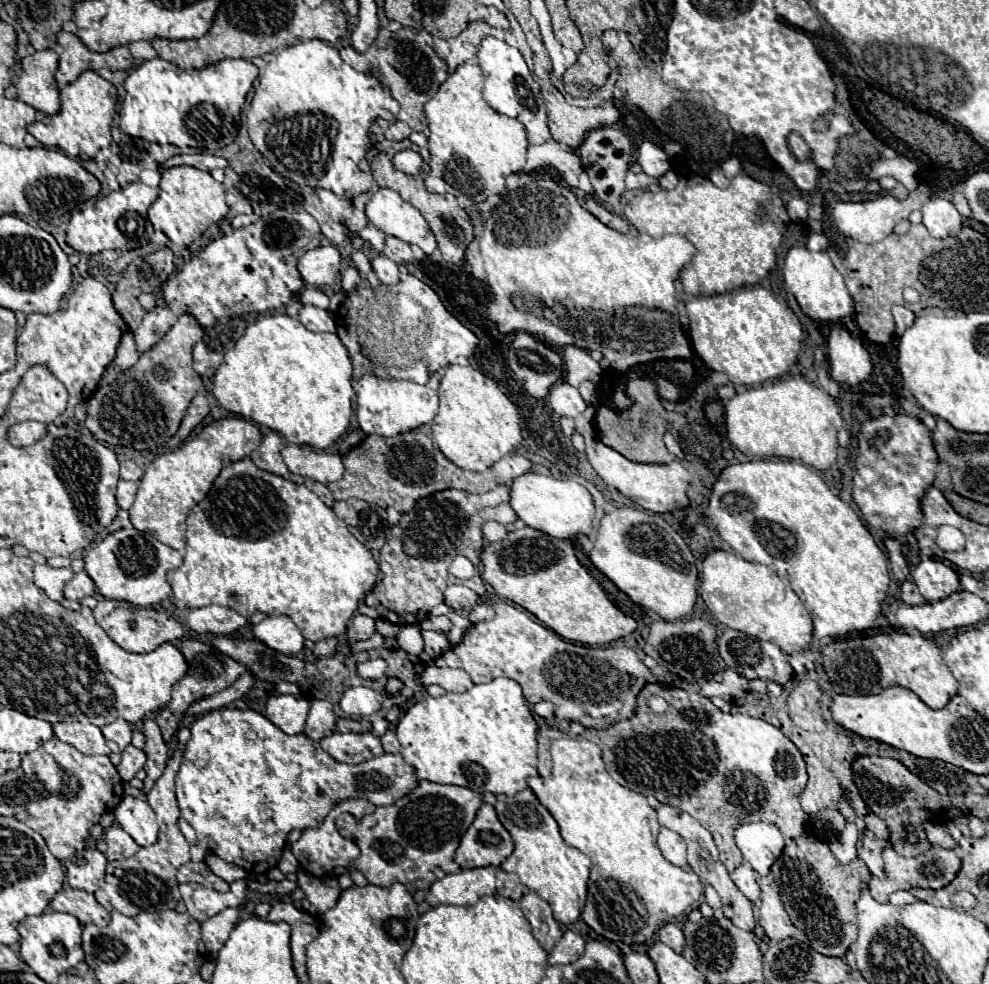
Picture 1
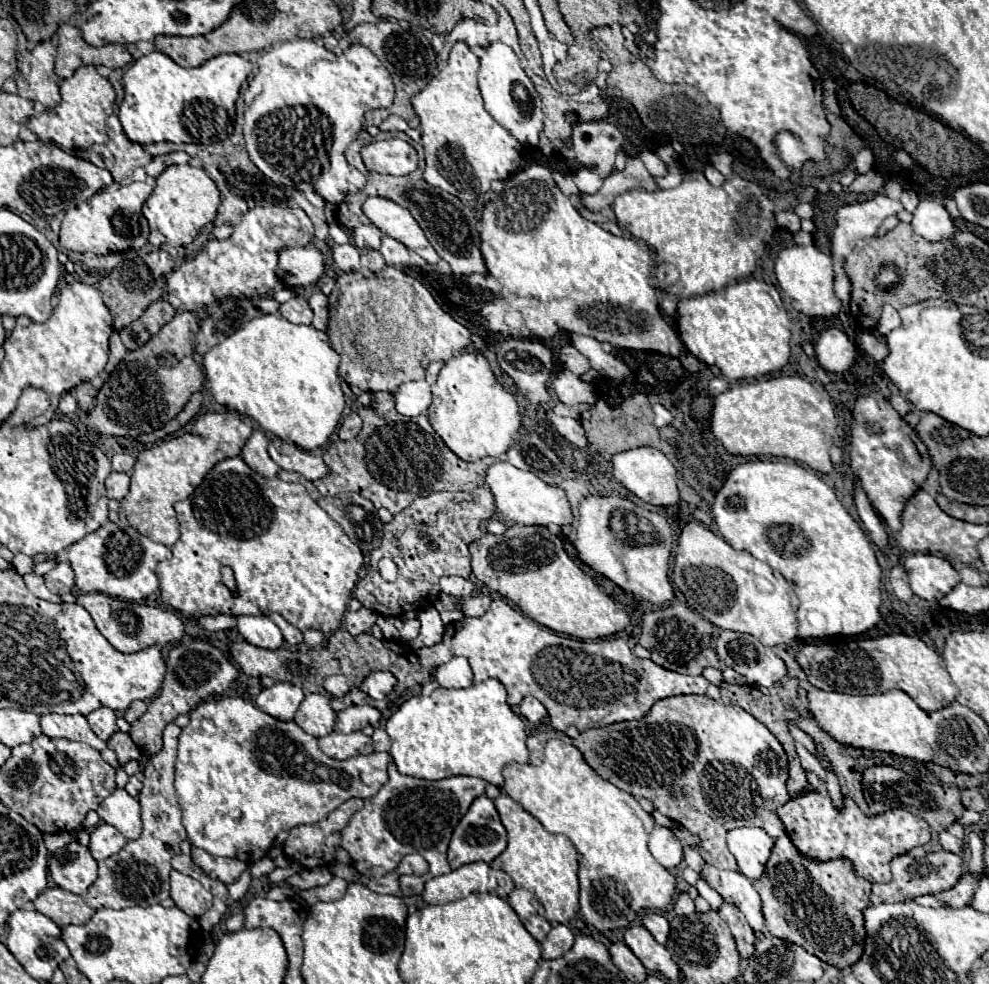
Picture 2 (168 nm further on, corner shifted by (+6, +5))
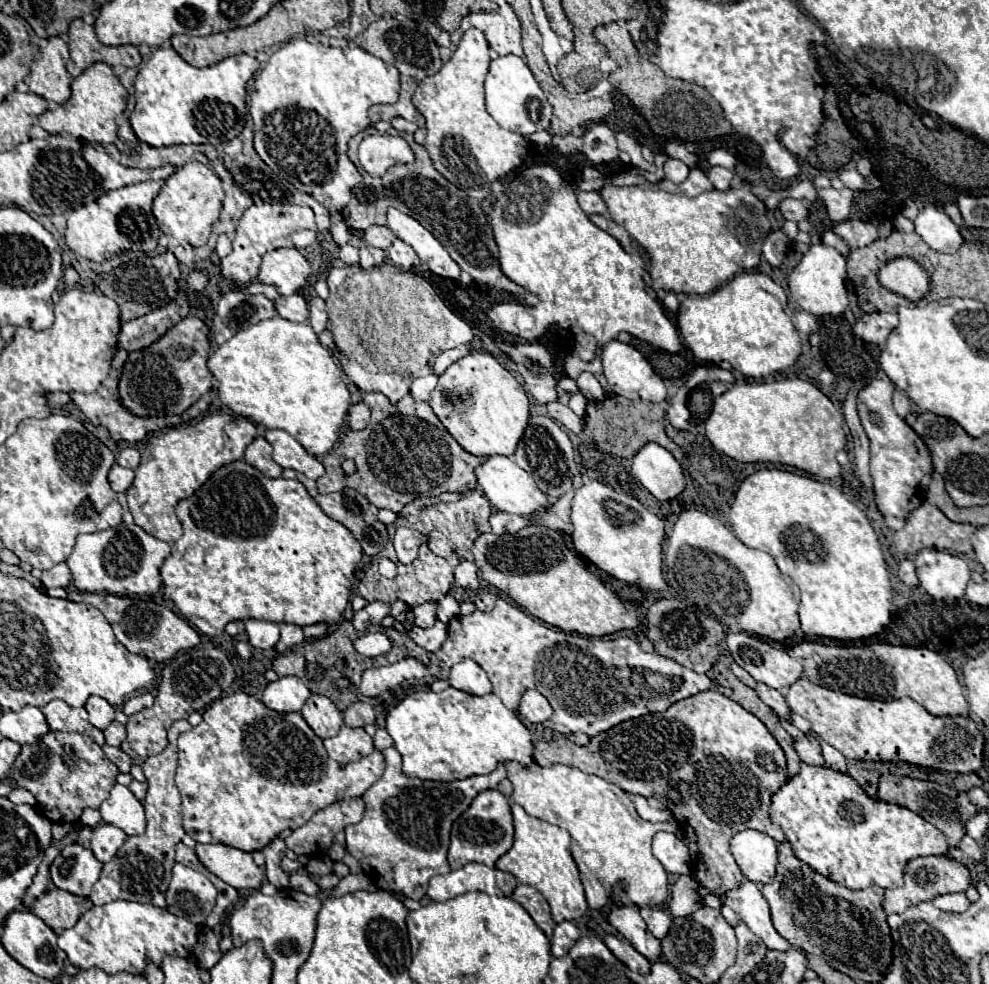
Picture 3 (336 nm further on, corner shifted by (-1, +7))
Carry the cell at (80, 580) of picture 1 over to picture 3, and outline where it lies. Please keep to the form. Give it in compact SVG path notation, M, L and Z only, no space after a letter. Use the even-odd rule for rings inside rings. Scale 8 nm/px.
M58 563L52 569L44 571L40 581L46 587L68 587L68 583L72 581L72 575L70 575L70 569L68 569L66 563Z

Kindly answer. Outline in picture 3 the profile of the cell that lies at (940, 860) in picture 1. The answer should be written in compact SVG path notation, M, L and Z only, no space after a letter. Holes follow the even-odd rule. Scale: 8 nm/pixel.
M936 855L916 857L904 869L904 885L902 885L902 889L886 891L882 905L884 905L886 913L890 913L890 911L902 913L908 907L908 905L904 905L906 901L916 905L916 903L922 903L922 901L932 901L936 895L966 891L968 887L970 887L970 871L968 871L968 867L964 863L960 863L960 861L952 859L952 857L936 857ZM888 903L892 903L892 909L888 907Z

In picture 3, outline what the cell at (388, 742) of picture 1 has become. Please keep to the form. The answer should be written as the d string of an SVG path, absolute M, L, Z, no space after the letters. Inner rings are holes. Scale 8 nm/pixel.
M378 729L376 735L374 735L374 747L376 747L378 751L384 751L384 749L388 749L388 747L392 747L392 745L394 745L394 741L390 739L388 731L386 731L386 729Z

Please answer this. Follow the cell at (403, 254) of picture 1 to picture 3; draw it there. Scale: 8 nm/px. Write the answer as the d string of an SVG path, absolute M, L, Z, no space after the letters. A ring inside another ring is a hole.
M394 239L392 247L388 249L388 257L396 267L402 267L402 269L410 269L418 261L418 255L414 253L414 249L400 239Z

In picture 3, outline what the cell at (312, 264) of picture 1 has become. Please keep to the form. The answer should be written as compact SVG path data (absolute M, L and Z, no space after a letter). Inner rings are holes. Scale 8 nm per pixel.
M276 249L262 257L258 281L278 287L280 295L292 295L308 283L310 271L310 261L298 249Z

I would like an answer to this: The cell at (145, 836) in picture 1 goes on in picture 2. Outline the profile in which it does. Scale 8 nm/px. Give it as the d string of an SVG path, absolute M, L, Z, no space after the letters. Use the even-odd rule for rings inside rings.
M115 789L97 809L99 817L119 829L123 837L137 839L141 835L141 805L125 789Z

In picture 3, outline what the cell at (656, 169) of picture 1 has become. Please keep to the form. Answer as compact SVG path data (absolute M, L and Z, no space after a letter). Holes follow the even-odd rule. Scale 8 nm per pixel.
M668 159L664 163L664 175L666 175L666 179L670 179L674 183L682 183L688 177L688 171L690 169L682 161L678 161L678 159Z

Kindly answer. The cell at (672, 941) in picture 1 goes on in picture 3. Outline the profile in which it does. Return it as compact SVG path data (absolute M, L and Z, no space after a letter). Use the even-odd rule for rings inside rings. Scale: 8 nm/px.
M646 907L646 909L640 909L640 915L644 917L650 933L658 939L664 939L668 935L668 929L672 925L672 919L662 911L662 909L652 909L652 907Z

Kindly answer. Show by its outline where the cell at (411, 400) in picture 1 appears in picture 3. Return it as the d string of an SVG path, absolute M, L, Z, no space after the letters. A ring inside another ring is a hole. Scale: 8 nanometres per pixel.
M426 375L426 377L414 379L410 387L410 395L414 397L414 401L428 401L436 383L438 383L438 375Z

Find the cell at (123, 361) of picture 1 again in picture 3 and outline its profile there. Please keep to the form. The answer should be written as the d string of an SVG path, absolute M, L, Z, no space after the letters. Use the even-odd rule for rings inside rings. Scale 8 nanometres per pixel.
M120 347L114 355L114 361L112 361L112 369L110 369L110 375L104 379L104 385L98 387L98 391L94 393L70 393L72 401L80 407L80 411L94 423L94 425L102 425L110 431L110 437L114 441L128 441L128 443L138 443L144 439L144 435L150 435L150 433L156 433L156 431L162 431L166 427L178 427L182 423L186 423L194 417L198 417L200 413L204 413L211 404L211 398L208 395L204 395L198 403L194 403L186 413L182 415L174 415L174 417L162 417L162 419L142 419L142 417L136 417L132 415L130 411L126 411L122 405L120 405L120 399L118 399L118 379L120 379L120 373L122 373L122 365L126 361L128 353Z

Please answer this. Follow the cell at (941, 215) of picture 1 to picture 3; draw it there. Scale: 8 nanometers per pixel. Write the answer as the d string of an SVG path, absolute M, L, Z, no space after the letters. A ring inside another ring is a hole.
M936 205L924 207L914 219L916 233L936 251L954 253L964 243L956 223Z

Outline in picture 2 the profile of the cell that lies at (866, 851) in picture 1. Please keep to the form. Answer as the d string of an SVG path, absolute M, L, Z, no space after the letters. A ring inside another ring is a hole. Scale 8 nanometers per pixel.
M807 771L809 787L805 793L789 799L777 809L777 815L785 827L785 833L791 837L793 845L801 855L813 861L831 861L831 859L849 859L855 867L855 875L871 883L889 883L891 881L891 859L905 855L917 845L925 845L931 839L929 825L905 809L891 809L881 815L867 817L855 801L843 801L841 809L833 807L827 783L819 779L813 771Z

